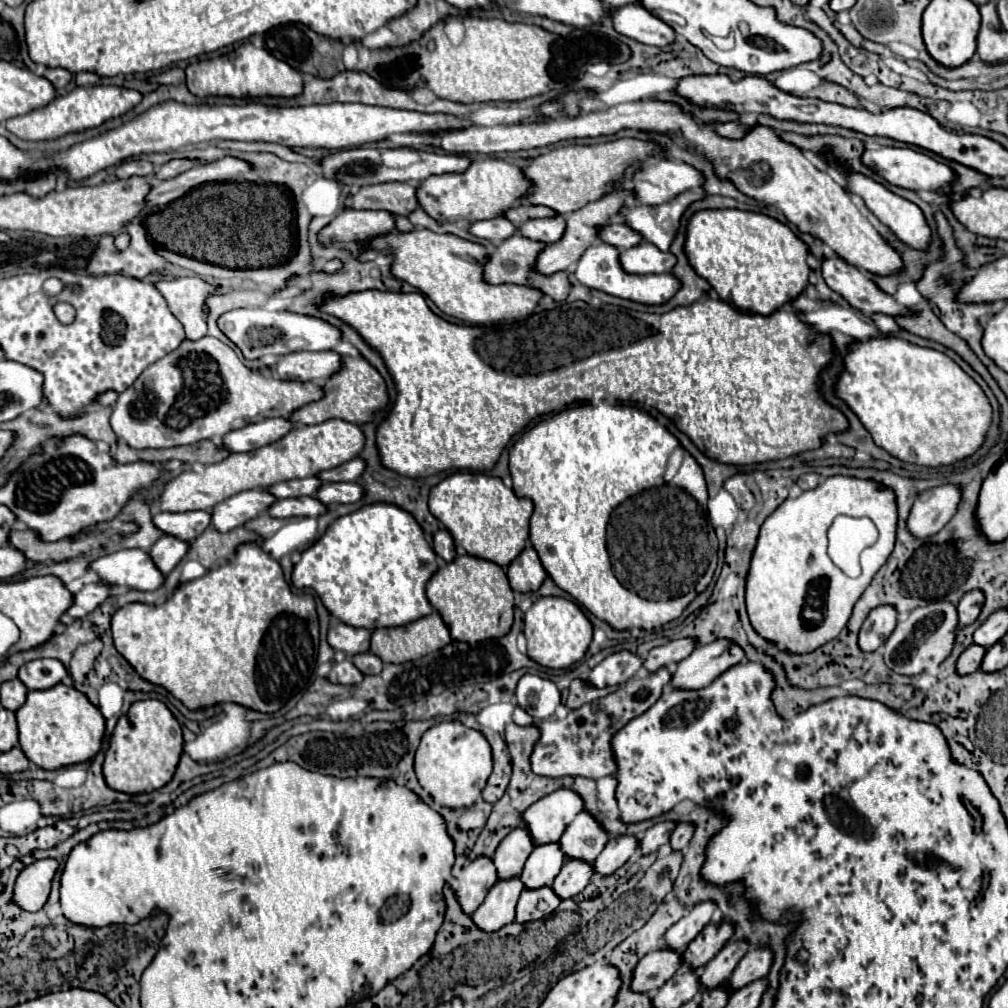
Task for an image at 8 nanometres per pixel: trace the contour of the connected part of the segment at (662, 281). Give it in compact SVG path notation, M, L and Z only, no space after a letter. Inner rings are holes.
M594 243L582 253L578 267L574 271L574 277L578 279L578 283L582 283L590 289L598 289L608 295L630 299L630 301L644 303L644 305L666 303L680 289L680 283L672 273L646 275L646 277L634 277L630 273L622 273L622 267L618 265L618 249L614 249L612 245L606 245L606 243ZM672 285L674 285L674 293L672 293Z

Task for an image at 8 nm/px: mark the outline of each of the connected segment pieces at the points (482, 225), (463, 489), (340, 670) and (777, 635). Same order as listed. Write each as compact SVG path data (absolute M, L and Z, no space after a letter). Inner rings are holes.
M494 217L494 219L484 219L484 221L474 221L470 223L468 231L480 239L488 239L494 245L500 245L506 237L514 235L514 225L506 221L506 217Z
M452 473L430 489L430 513L452 533L456 545L464 547L468 555L488 559L500 567L510 565L514 557L518 557L518 553L526 547L528 523L530 523L532 511L534 511L534 503L530 499L518 497L514 489L502 483L502 479L488 477L484 473Z
M344 659L340 663L332 663L332 671L328 675L328 679L332 683L342 683L342 685L354 685L358 681L362 681L362 671L350 661L350 659Z
M834 475L826 477L816 489L804 491L798 499L786 499L762 525L758 543L754 549L754 557L750 563L750 573L746 581L746 607L750 621L754 629L784 647L788 653L810 653L818 647L822 647L826 641L838 637L838 633L844 629L844 625L850 619L854 603L860 599L868 583L872 581L874 573L886 563L890 557L894 543L896 543L896 527L898 527L898 505L896 505L896 495L890 487L874 481L874 479L858 479L858 477L846 477L846 475ZM838 515L864 515L874 521L878 527L880 535L878 541L862 553L862 573L856 579L850 579L844 571L840 571L832 559L828 557L828 529L832 521ZM812 583L824 583L826 591L820 597L814 597L810 593Z

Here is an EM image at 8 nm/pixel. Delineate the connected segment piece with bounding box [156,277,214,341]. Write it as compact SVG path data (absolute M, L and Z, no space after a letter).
M180 277L172 281L156 283L158 291L168 301L170 311L180 319L188 341L198 341L206 335L206 321L202 317L202 305L214 287L206 285L198 277Z

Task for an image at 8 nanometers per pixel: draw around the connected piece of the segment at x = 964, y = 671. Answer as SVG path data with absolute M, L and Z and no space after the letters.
M972 643L972 645L960 655L960 659L958 659L958 663L956 663L956 671L958 671L960 675L970 675L970 673L974 673L976 669L980 669L982 659L984 659L984 653L986 653L986 649L984 649L982 645Z

